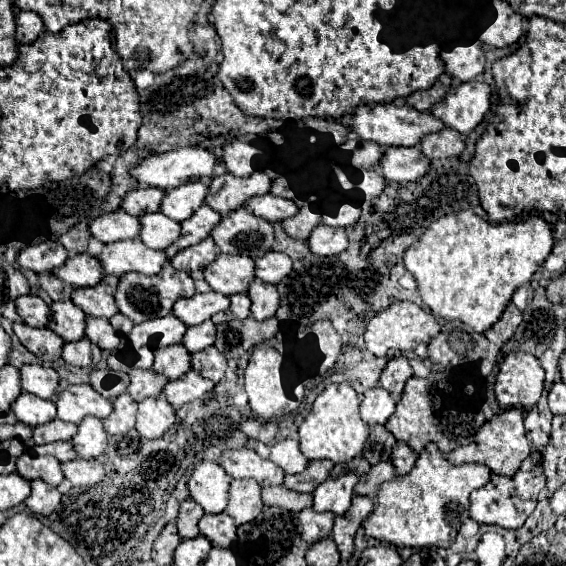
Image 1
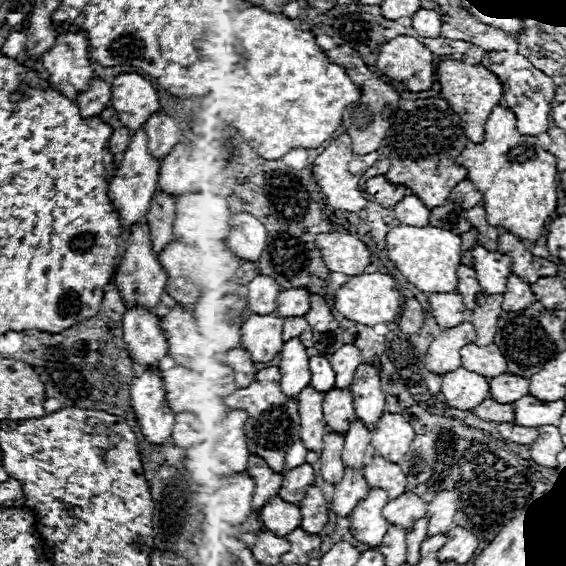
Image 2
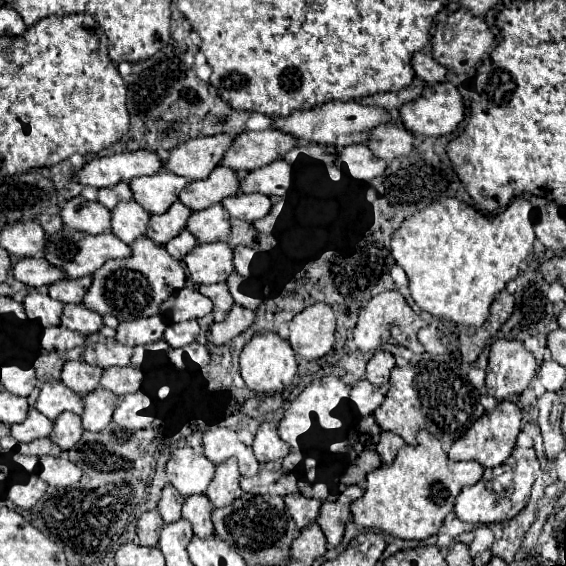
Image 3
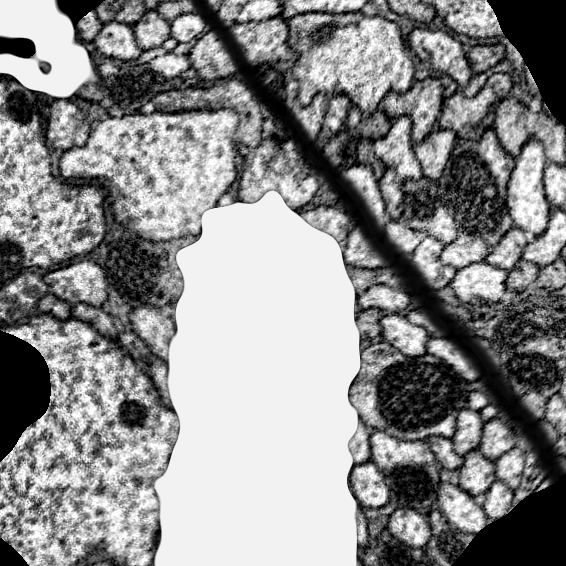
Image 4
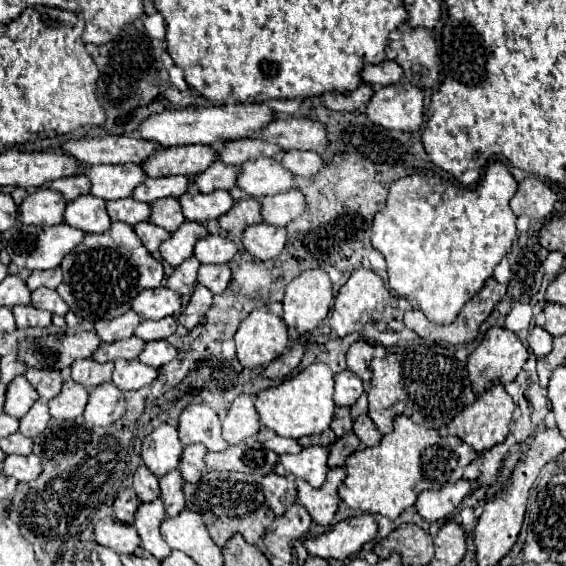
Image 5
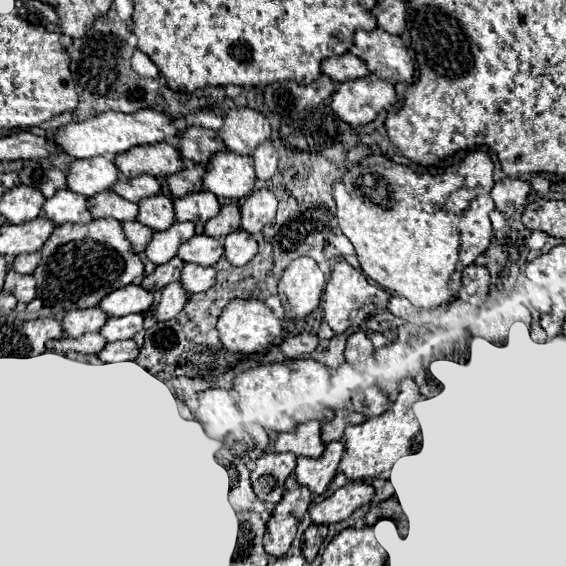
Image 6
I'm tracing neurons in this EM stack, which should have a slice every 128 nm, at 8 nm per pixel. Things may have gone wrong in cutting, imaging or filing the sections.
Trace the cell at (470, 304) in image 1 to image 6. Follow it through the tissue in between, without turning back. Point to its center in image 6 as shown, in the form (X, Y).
(410, 229)

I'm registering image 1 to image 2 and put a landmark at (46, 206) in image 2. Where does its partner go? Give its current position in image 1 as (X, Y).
(324, 40)

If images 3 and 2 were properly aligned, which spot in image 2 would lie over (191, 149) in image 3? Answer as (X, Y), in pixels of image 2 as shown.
(134, 366)

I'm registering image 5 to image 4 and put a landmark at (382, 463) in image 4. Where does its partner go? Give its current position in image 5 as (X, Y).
(67, 230)

